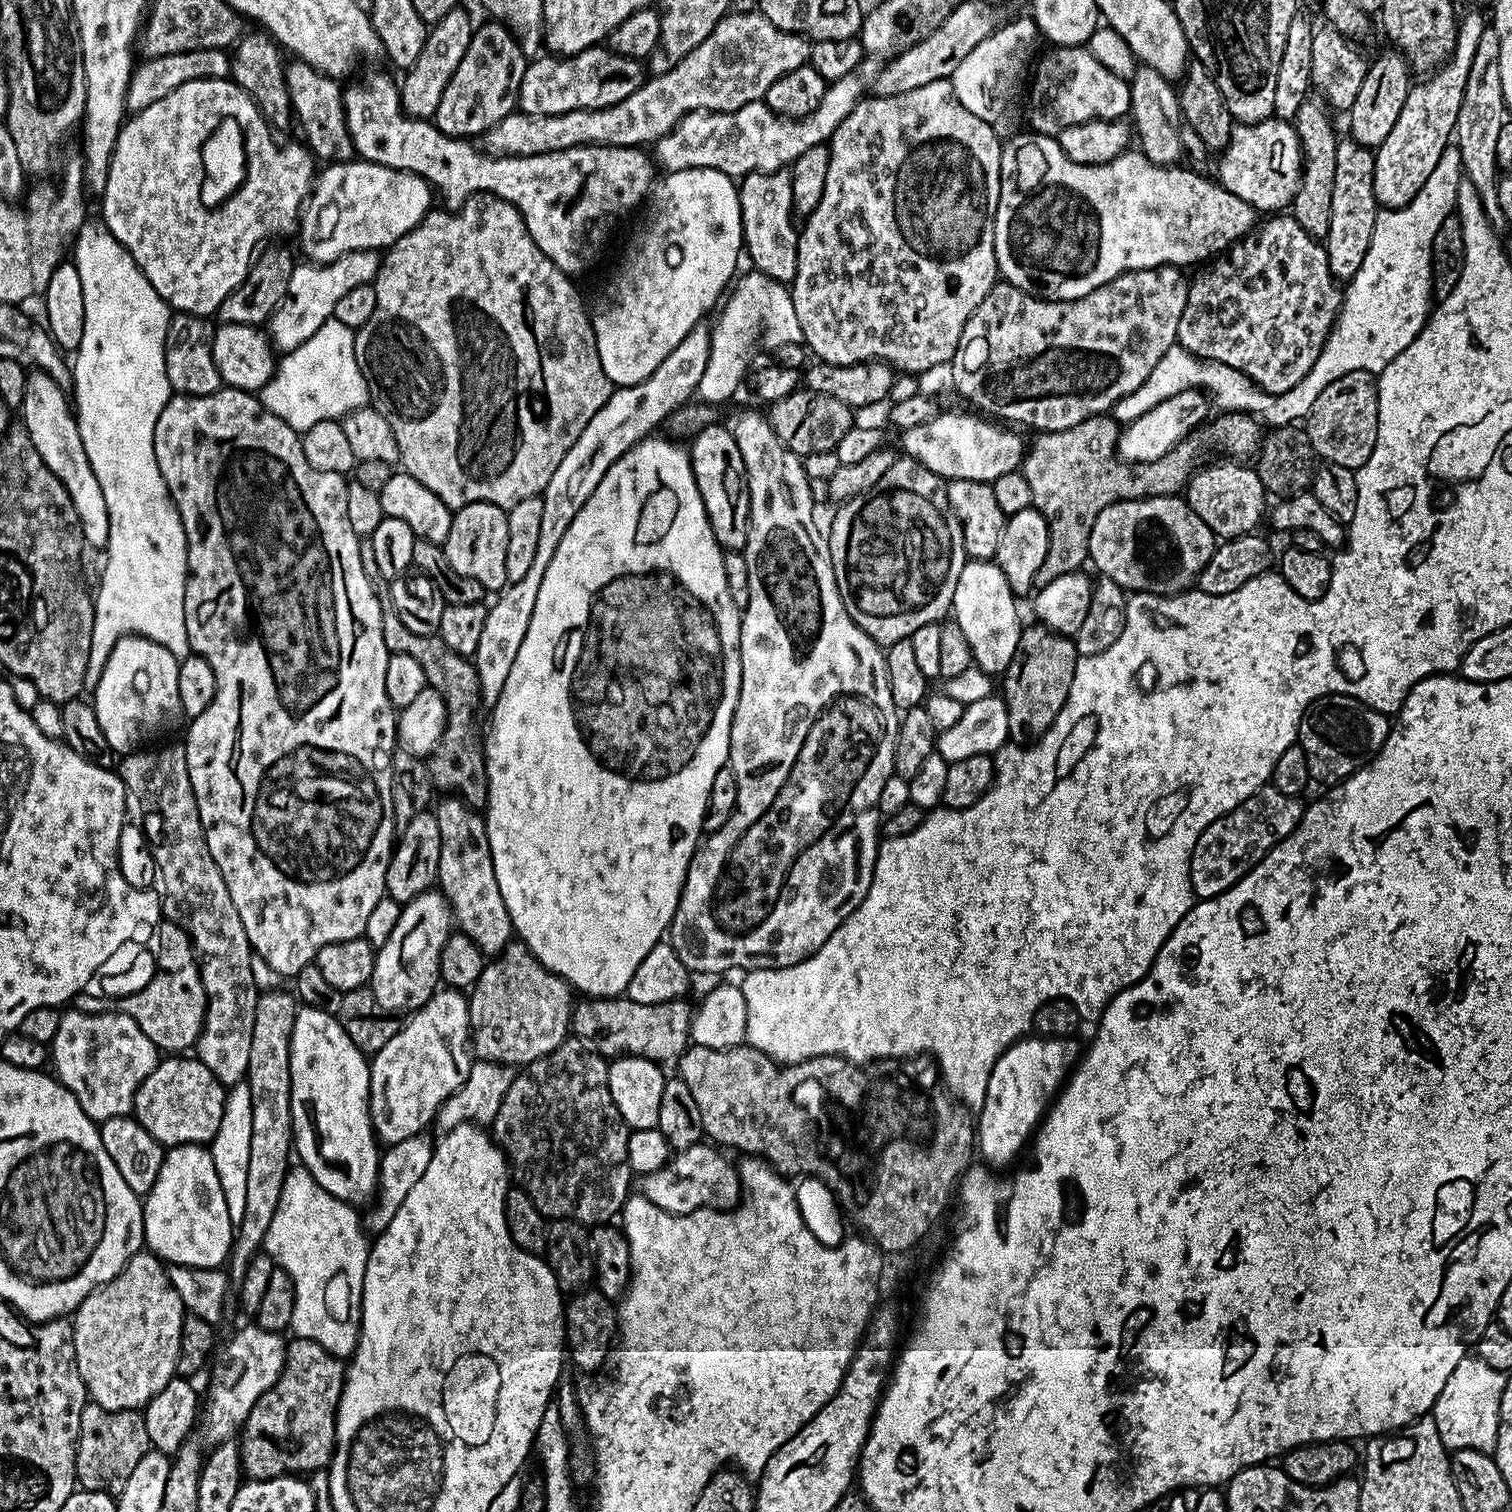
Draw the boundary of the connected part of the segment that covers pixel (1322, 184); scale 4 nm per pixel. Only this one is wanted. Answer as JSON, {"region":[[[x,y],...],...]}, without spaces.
{"region":[[[1308,98],[1298,110],[1294,127],[1300,139],[1300,151],[1304,167],[1300,173],[1300,185],[1290,205],[1290,215],[1306,230],[1306,234],[1317,238],[1327,237],[1330,230],[1330,206],[1334,199],[1334,166],[1336,165],[1336,146],[1338,135],[1332,129],[1328,117],[1330,108],[1323,99]]]}

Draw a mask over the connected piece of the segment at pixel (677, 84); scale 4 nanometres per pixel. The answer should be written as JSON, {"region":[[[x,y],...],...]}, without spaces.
{"region":[[[759,10],[735,12],[723,16],[718,26],[714,26],[710,38],[706,38],[702,46],[690,50],[690,54],[686,54],[686,58],[682,58],[682,62],[678,62],[674,70],[645,79],[644,85],[634,90],[630,98],[622,98],[622,102],[609,108],[583,108],[557,116],[539,116],[514,111],[502,118],[502,122],[495,124],[489,132],[484,133],[483,147],[489,156],[533,156],[567,148],[581,148],[584,144],[612,144],[615,148],[652,146],[686,114],[733,112],[747,104],[763,101],[766,90],[770,90],[770,86],[774,86],[774,82],[778,82],[782,74],[790,74],[790,70],[798,70],[798,66],[811,61],[812,44],[806,36],[778,30],[778,26],[774,26],[774,22],[770,22],[770,18],[766,18]]]}

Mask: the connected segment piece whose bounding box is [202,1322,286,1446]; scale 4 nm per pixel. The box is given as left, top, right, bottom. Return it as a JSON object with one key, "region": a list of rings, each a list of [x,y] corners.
{"region":[[[248,1322],[245,1328],[238,1329],[229,1338],[224,1349],[219,1349],[210,1368],[212,1381],[208,1384],[208,1401],[202,1404],[203,1439],[208,1439],[209,1445],[233,1439],[243,1429],[250,1410],[254,1410],[254,1402],[278,1382],[284,1369],[285,1347],[286,1340],[281,1333],[262,1330],[255,1323]]]}

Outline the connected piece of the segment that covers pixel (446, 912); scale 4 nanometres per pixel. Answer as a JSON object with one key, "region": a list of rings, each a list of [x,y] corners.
{"region":[[[429,890],[403,905],[390,938],[376,953],[370,987],[378,1006],[393,1014],[411,1014],[422,1007],[438,991],[440,951],[453,931],[452,910],[443,892]]]}

